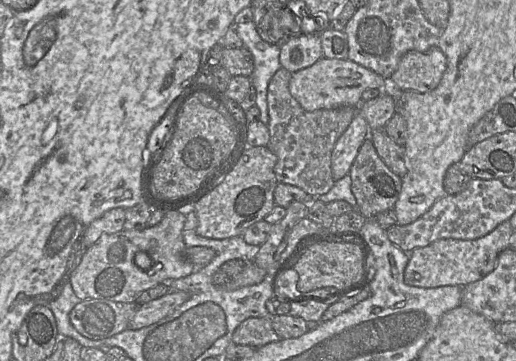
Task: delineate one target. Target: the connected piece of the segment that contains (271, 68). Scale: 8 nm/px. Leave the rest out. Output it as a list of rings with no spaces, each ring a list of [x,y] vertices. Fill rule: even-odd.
[[[253,21],[238,24],[235,31],[253,57],[254,69],[250,82],[256,92],[255,106],[259,109],[259,121],[268,124],[267,89],[273,75],[282,68],[279,56],[280,47],[261,39]]]

